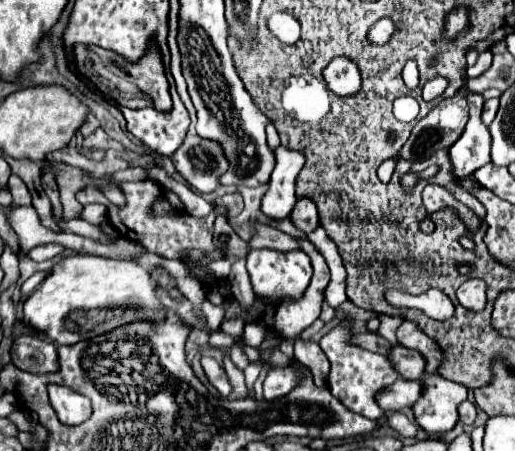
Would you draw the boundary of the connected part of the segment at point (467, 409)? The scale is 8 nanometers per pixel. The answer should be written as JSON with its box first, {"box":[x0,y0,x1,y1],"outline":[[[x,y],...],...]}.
{"box":[458,400,476,424],"outline":[[[464,400],[458,406],[458,412],[460,412],[460,422],[464,422],[464,424],[472,424],[476,418],[476,406],[470,400]]]}

